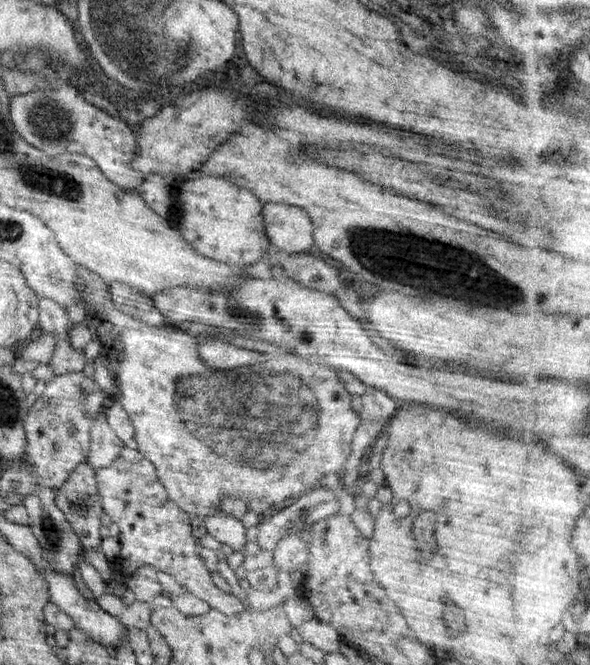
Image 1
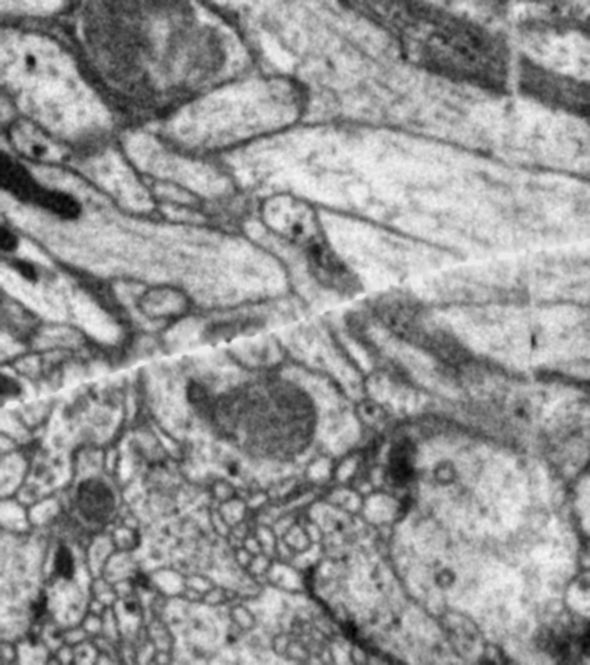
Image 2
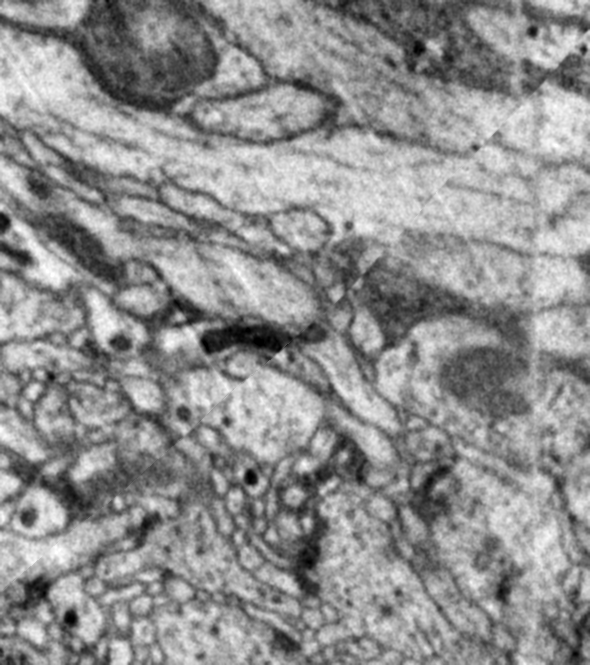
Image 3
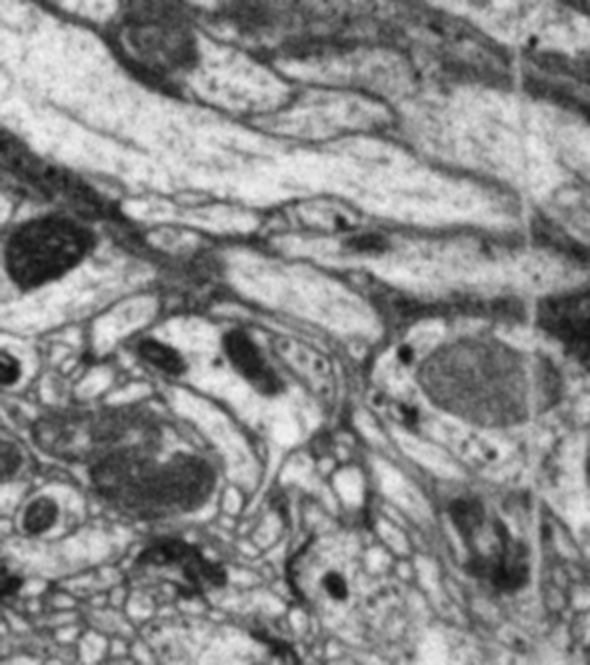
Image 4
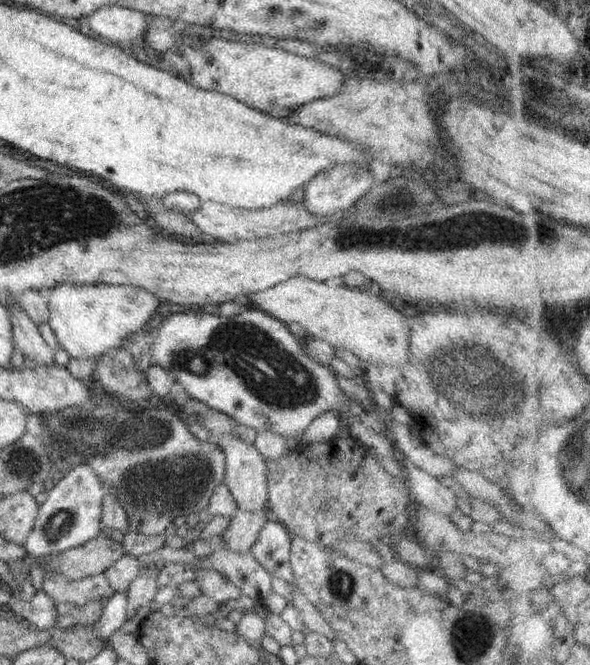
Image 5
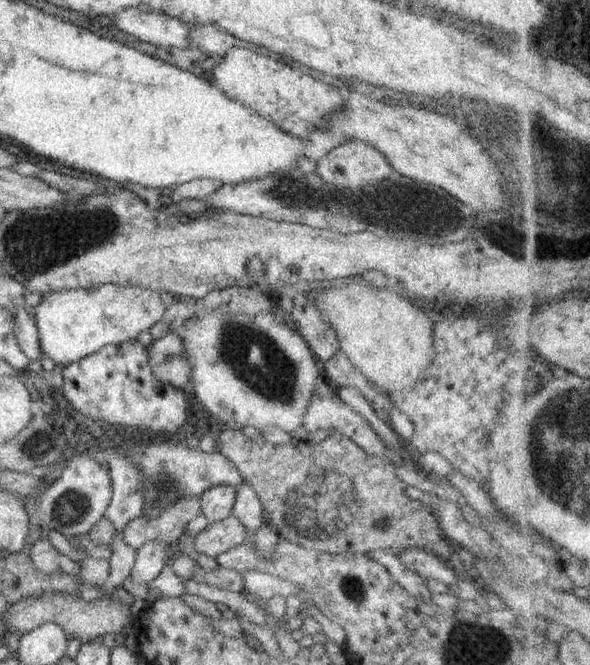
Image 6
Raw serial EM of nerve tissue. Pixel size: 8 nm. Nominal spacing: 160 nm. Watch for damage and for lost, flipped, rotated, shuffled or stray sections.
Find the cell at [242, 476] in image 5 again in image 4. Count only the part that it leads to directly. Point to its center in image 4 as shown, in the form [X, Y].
[235, 448]

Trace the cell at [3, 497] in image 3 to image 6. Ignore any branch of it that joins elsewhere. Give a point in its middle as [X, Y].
[3, 520]

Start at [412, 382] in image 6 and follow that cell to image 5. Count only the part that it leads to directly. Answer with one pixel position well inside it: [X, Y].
[358, 322]

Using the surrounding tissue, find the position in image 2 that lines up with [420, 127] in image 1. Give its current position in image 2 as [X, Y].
[403, 130]

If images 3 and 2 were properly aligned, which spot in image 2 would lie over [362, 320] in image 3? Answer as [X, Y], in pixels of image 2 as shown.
[361, 316]

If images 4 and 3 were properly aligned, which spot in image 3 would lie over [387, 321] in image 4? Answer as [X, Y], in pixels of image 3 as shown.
[390, 315]

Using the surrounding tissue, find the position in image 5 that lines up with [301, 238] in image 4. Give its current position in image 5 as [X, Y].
[295, 243]

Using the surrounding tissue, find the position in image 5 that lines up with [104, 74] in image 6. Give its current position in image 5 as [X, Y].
[100, 77]

